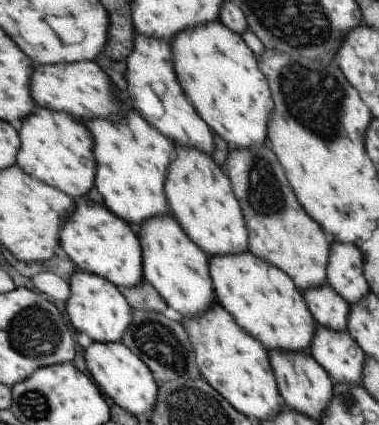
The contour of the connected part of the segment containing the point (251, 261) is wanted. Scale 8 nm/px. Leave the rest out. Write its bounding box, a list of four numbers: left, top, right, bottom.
[209,250,317,353]

